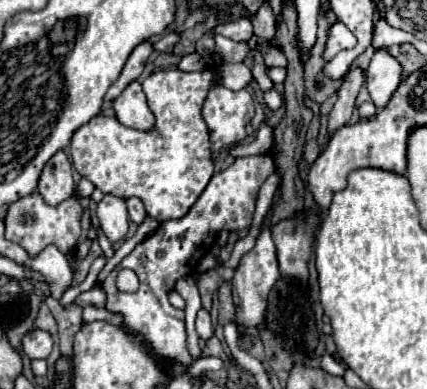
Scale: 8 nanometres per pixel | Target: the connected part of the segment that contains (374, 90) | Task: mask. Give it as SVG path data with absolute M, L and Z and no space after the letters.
M387 49L375 51L367 69L367 91L375 107L385 107L389 103L393 91L401 83L401 71L403 67Z

